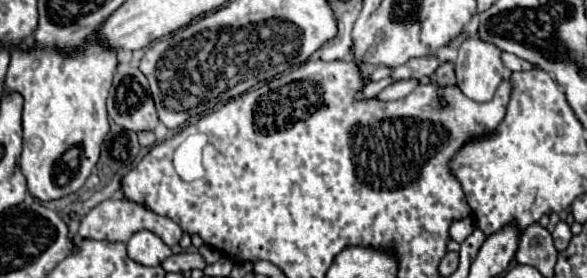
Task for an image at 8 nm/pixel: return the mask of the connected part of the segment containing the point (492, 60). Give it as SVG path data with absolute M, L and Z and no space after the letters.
M467 40L459 46L455 60L455 78L459 90L473 102L489 102L495 96L503 74L501 50L481 40Z

